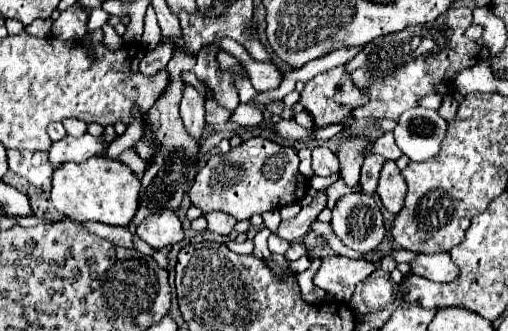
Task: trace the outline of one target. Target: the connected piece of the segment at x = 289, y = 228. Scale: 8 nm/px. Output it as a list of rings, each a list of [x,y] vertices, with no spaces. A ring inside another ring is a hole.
[[[326,189],[318,191],[316,199],[314,199],[308,207],[302,207],[302,211],[300,211],[294,219],[290,219],[290,221],[282,221],[276,233],[278,233],[282,239],[288,239],[288,241],[296,241],[296,239],[300,239],[302,235],[306,235],[306,231],[310,231],[310,223],[316,221],[318,213],[326,207],[326,201],[328,201]]]

